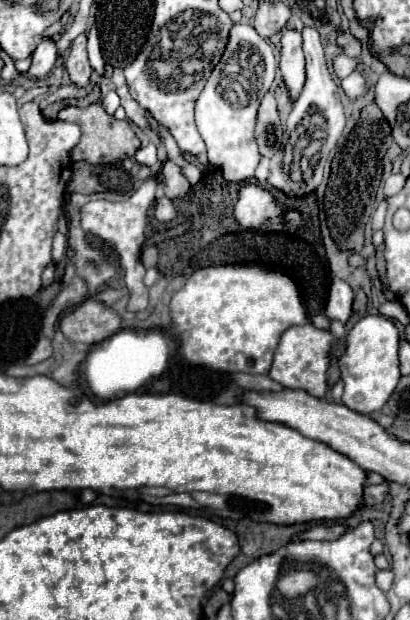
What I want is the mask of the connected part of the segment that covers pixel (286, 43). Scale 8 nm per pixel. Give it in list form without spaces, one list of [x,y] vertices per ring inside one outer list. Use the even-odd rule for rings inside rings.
[[[287,28],[281,38],[281,62],[279,70],[283,76],[283,82],[287,86],[289,98],[297,100],[305,86],[305,56],[301,48],[303,40],[297,30]]]

